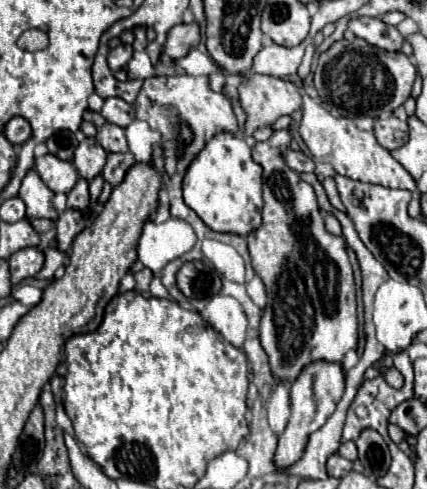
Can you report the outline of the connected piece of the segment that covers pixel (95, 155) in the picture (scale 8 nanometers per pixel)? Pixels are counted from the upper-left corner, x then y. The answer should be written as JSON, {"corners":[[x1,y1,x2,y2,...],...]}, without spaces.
{"corners":[[85,138,75,150,73,164,79,176,91,182,97,174,101,174,105,160,107,160,107,152,103,150,103,146,95,138]]}

